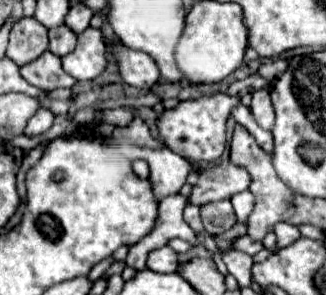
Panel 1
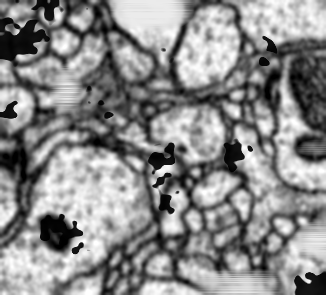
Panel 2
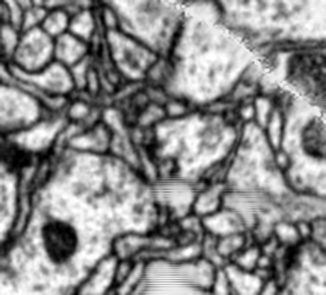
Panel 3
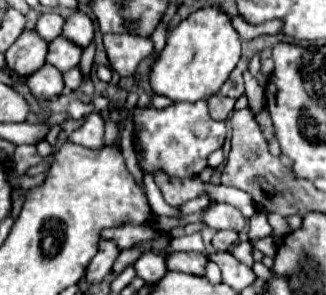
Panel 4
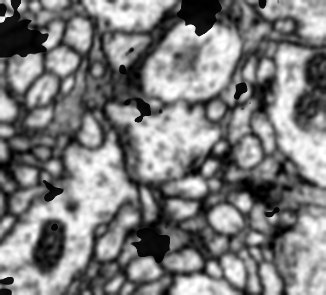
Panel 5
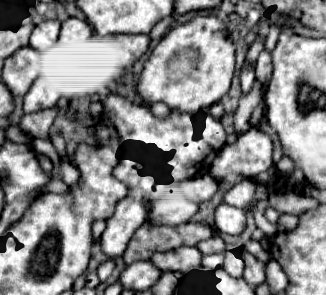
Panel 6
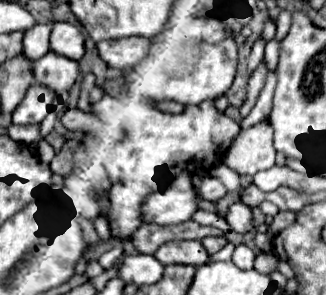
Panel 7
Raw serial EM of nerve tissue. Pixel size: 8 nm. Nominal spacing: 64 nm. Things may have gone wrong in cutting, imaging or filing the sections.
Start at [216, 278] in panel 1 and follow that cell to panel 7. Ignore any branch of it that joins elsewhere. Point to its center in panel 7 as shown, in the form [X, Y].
[192, 253]

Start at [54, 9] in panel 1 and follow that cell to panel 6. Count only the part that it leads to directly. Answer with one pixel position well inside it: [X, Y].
[44, 36]

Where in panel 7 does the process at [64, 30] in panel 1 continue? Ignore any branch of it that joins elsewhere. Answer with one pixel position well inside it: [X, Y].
[53, 72]

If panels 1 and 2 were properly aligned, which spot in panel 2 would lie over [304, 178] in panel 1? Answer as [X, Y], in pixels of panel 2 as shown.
[303, 175]

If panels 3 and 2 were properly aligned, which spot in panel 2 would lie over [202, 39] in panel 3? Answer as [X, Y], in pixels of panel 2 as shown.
[199, 38]

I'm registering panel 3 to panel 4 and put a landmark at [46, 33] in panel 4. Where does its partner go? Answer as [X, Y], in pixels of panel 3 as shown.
[51, 34]

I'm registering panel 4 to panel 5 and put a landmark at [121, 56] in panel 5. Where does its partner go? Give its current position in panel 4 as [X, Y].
[124, 58]

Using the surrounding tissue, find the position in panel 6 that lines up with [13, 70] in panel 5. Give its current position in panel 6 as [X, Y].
[13, 65]

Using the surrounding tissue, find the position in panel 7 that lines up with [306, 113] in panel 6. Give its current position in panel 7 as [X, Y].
[310, 111]

